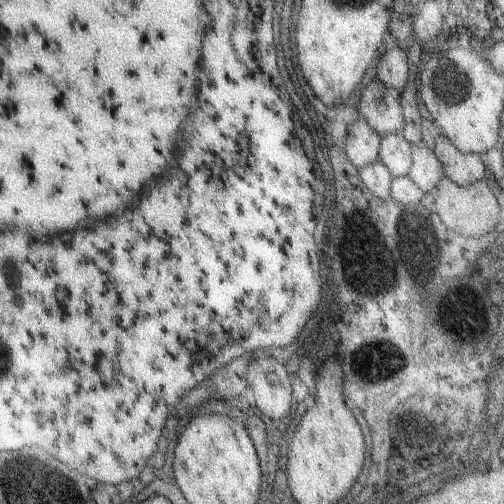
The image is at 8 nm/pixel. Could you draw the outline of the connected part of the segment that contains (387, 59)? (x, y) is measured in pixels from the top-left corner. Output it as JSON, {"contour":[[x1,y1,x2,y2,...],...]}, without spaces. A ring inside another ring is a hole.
{"contour":[[397,47,391,50,382,49,377,56,375,74,385,88,390,88,395,94,400,92,405,86,408,75,405,52,401,52]]}

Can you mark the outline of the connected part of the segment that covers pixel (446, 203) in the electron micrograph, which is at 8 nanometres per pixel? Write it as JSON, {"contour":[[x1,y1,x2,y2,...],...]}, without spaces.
{"contour":[[441,177,433,190,433,210,441,222,454,233,464,237,477,237,489,234,497,224,499,206,495,195,489,190,486,180,479,179,469,186,462,187,453,184,447,177]]}

